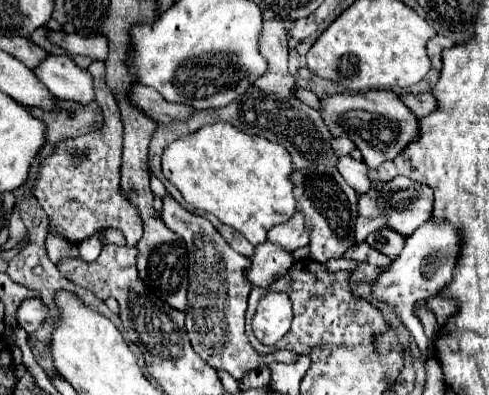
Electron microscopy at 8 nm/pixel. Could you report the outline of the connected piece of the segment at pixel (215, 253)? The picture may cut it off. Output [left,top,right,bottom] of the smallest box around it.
[160,195,298,379]

